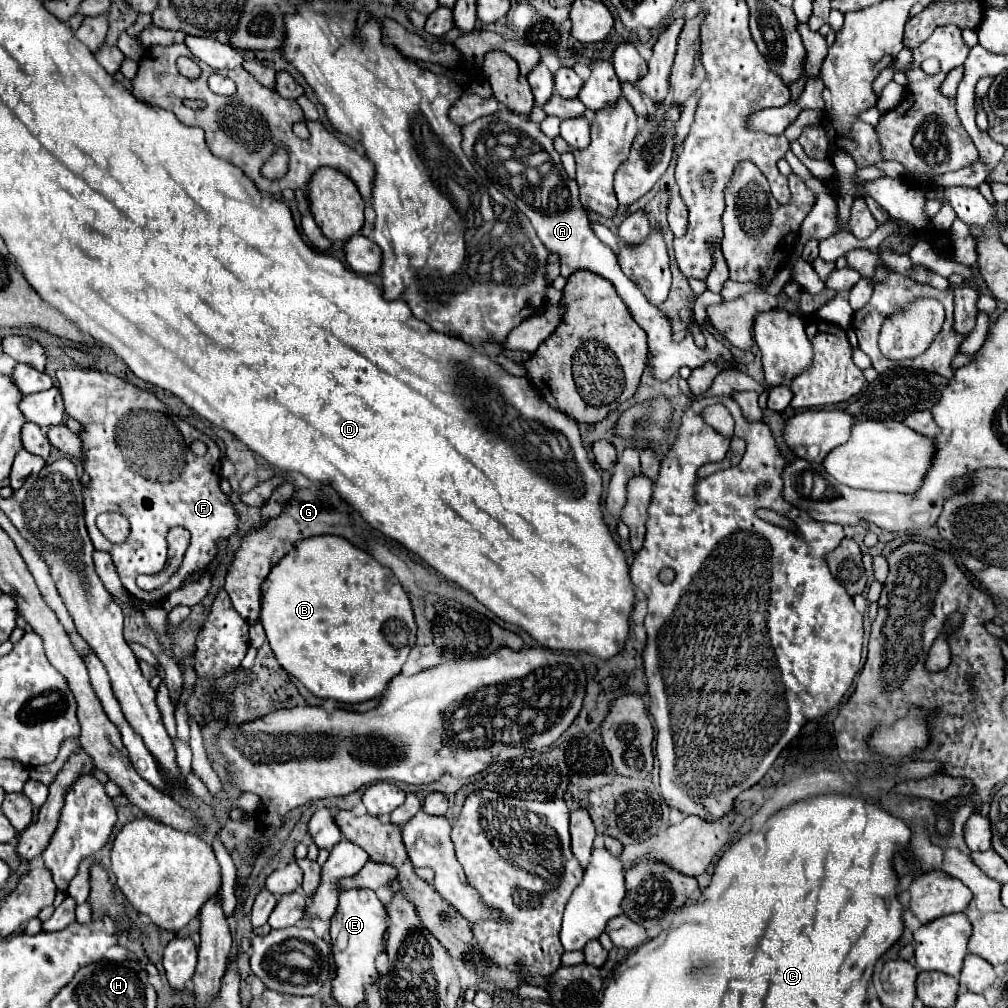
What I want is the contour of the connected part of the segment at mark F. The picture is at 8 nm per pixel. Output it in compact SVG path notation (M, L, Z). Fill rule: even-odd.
M79 366L61 368L57 370L57 378L61 384L67 414L85 426L81 440L87 454L85 468L91 480L89 484L83 486L83 502L85 502L85 524L89 538L95 550L105 550L113 556L117 574L127 592L131 592L139 600L157 602L165 598L171 590L177 590L191 572L205 568L215 556L215 542L219 538L229 538L237 528L235 510L219 488L221 452L209 436L205 436L191 424L183 422L179 416L169 418L165 430L169 428L173 430L173 436L177 434L177 440L173 438L173 444L177 444L177 448L181 450L181 466L177 470L177 476L173 476L167 482L147 478L145 476L147 466L159 464L163 446L155 442L153 438L155 432L149 432L147 440L147 430L131 428L127 418L137 410L161 412L163 404L153 394L139 390L133 384L127 384L125 380L111 376L107 372L99 372L95 368L79 368ZM193 440L203 440L207 444L205 456L199 458L191 454L189 444ZM103 512L119 512L129 520L131 532L123 544L109 542L97 528L95 520ZM173 526L183 526L191 532L191 544L183 556L183 562L179 570L171 576L171 580L165 582L163 588L155 588L151 592L141 590L135 584L135 578L139 574L157 574L165 568L167 562L165 536Z

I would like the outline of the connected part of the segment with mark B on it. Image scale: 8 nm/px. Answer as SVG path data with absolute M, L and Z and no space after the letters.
M341 536L307 538L271 568L261 586L261 624L285 672L295 676L313 696L345 704L379 698L387 682L401 672L417 634L411 600L393 570Z

